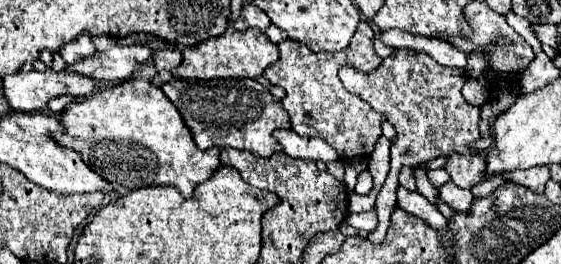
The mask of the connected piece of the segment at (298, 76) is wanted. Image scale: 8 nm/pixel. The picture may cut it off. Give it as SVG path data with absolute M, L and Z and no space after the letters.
M366 20L358 24L358 30L348 48L340 52L312 52L308 46L296 40L284 40L278 44L280 58L264 70L264 78L272 86L282 86L286 96L282 106L290 116L290 128L298 136L318 136L330 144L342 162L360 158L370 160L370 154L376 146L376 140L382 136L384 118L376 114L366 102L358 96L344 90L338 70L342 66L356 66L362 72L372 72L380 66L382 58L374 52L374 30Z

